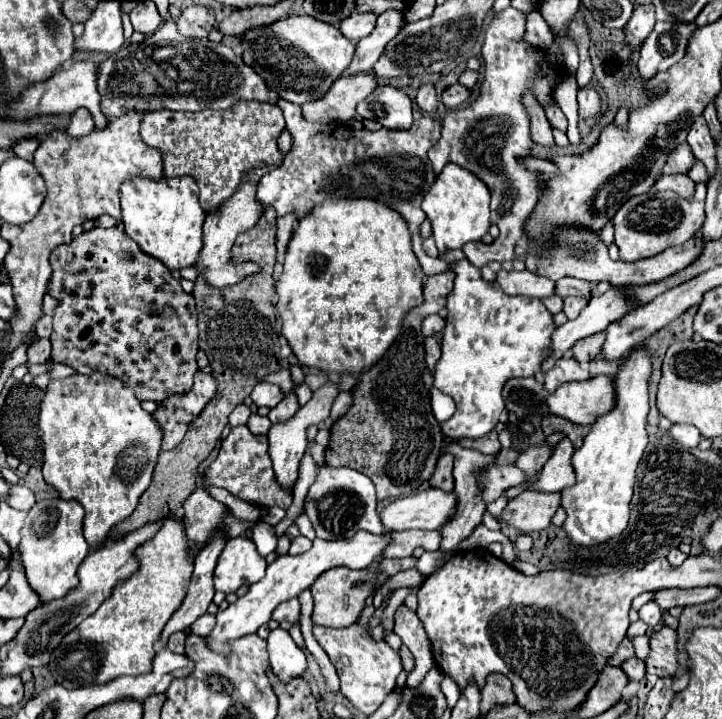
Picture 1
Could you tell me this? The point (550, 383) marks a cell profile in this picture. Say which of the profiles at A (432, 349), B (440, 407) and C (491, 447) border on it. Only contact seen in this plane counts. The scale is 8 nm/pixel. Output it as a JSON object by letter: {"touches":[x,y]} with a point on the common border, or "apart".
{"A":"apart","B":"apart","C":"apart"}

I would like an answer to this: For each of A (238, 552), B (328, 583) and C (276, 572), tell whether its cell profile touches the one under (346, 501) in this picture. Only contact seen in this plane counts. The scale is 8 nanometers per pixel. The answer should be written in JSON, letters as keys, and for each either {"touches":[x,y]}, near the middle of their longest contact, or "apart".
{"A":"apart","B":"apart","C":{"touches":[351,536]}}

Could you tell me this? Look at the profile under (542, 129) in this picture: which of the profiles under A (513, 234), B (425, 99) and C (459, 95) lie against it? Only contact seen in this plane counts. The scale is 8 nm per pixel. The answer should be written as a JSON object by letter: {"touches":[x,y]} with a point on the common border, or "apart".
{"A":{"touches":[526,109]},"B":"apart","C":"apart"}

